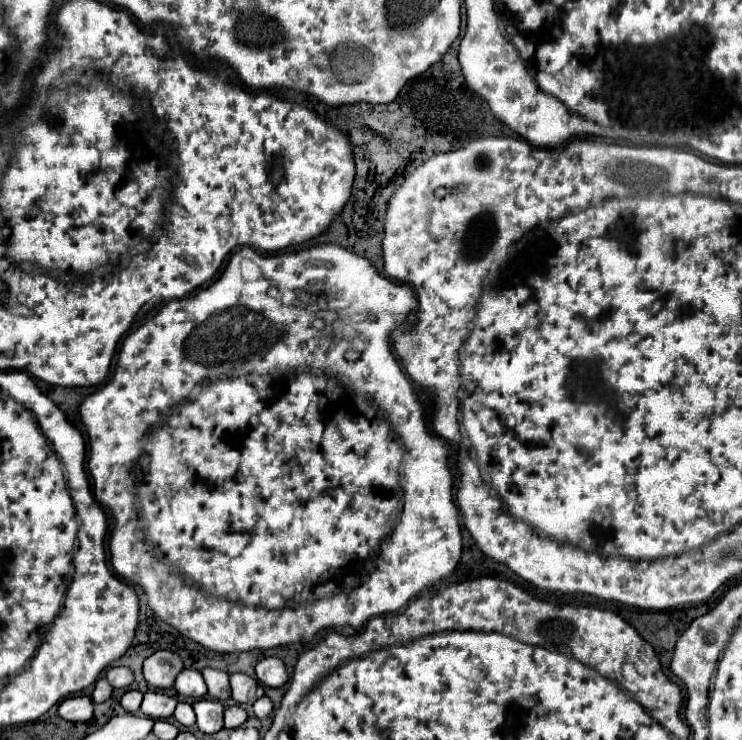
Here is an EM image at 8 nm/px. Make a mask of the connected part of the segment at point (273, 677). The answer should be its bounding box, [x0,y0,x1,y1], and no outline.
[255,657,289,687]

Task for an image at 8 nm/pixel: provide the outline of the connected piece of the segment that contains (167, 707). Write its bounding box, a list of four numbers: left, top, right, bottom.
[141,691,177,719]

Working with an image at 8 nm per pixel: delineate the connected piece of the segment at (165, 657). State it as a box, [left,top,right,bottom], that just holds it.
[143,651,183,689]

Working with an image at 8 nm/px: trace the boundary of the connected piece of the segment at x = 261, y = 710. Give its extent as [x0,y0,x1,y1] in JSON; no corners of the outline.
[253,695,273,719]

